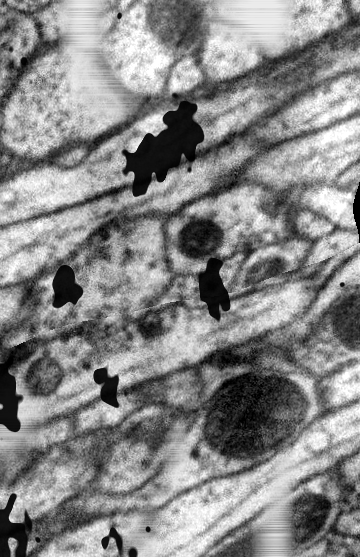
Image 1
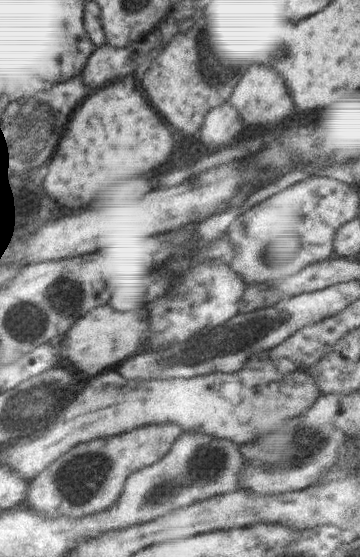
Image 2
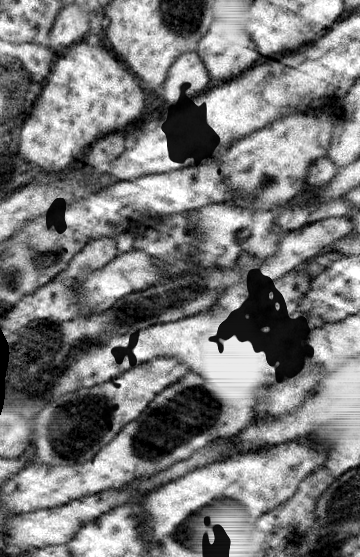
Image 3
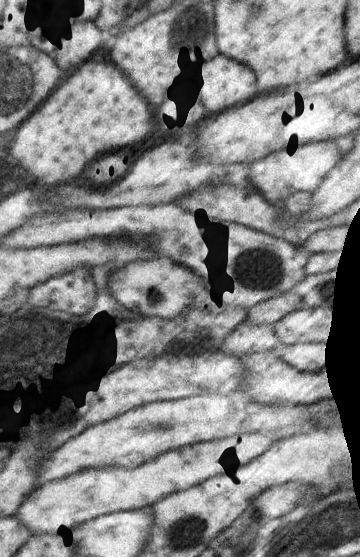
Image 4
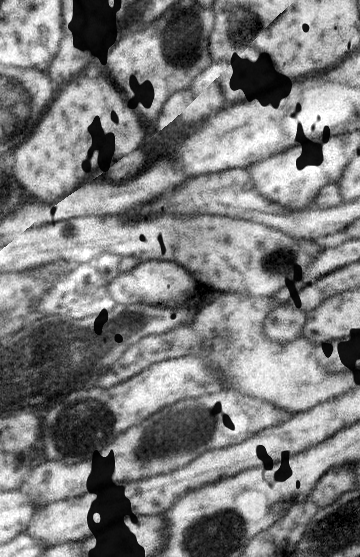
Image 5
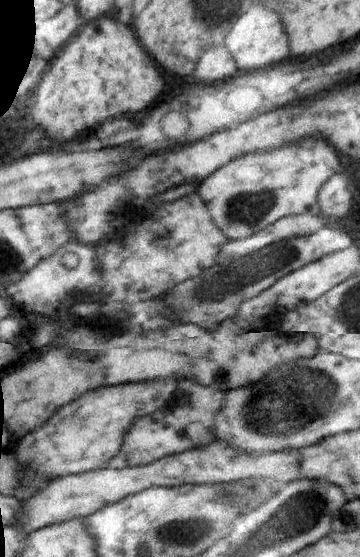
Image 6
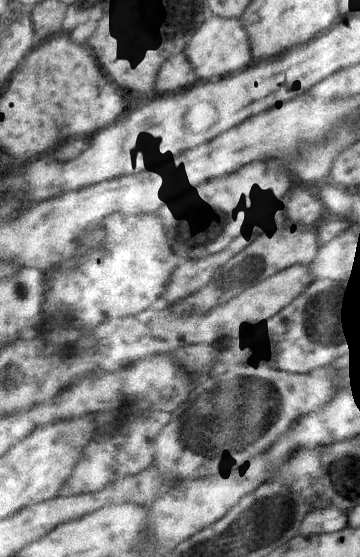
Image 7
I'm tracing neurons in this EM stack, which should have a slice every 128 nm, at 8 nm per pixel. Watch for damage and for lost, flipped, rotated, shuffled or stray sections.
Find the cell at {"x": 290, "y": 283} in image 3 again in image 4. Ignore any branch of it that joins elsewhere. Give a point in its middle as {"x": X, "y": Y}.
{"x": 247, "y": 339}

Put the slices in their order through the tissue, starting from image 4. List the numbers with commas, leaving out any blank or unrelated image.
4, 5, 3, 2, 6, 7, 1

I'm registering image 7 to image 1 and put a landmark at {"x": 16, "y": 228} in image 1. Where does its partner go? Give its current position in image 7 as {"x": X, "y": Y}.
{"x": 10, "y": 217}

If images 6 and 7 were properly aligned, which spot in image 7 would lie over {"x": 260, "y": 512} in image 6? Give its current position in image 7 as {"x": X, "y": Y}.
{"x": 217, "y": 529}

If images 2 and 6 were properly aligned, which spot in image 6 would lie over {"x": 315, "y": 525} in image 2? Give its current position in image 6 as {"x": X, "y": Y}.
{"x": 313, "y": 480}

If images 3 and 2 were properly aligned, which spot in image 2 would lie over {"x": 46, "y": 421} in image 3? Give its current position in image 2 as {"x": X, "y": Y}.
{"x": 56, "y": 468}

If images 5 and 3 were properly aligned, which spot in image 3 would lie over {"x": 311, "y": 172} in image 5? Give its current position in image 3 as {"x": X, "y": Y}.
{"x": 296, "y": 153}

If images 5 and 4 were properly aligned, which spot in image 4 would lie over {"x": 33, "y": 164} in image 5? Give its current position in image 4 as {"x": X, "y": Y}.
{"x": 36, "y": 137}

